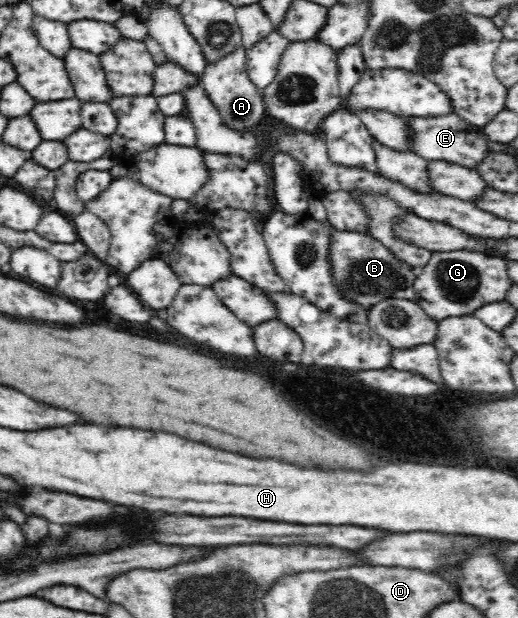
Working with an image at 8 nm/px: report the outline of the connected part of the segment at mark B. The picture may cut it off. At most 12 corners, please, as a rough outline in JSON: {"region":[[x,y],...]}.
{"region":[[331,231],[333,282],[367,308],[415,299],[413,268],[369,233]]}

